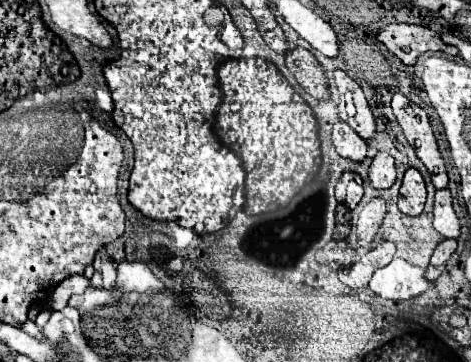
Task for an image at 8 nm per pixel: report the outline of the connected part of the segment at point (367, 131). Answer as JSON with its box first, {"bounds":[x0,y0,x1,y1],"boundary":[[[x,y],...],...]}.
{"bounds":[335,71,375,141],"boundary":[[[335,71],[335,83],[341,95],[339,101],[339,115],[341,119],[353,127],[353,131],[363,137],[365,141],[371,141],[375,135],[375,117],[369,109],[369,103],[363,95],[363,89],[345,73],[345,71]]]}

